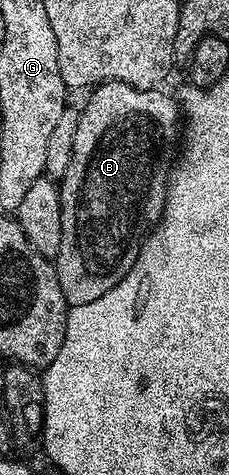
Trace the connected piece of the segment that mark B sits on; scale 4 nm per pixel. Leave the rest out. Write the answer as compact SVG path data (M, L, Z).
M103 81L89 94L86 106L81 106L72 163L60 180L60 251L52 259L67 306L92 303L120 283L136 263L150 230L162 219L167 177L180 149L180 105L162 92L161 88L137 89L128 83Z

